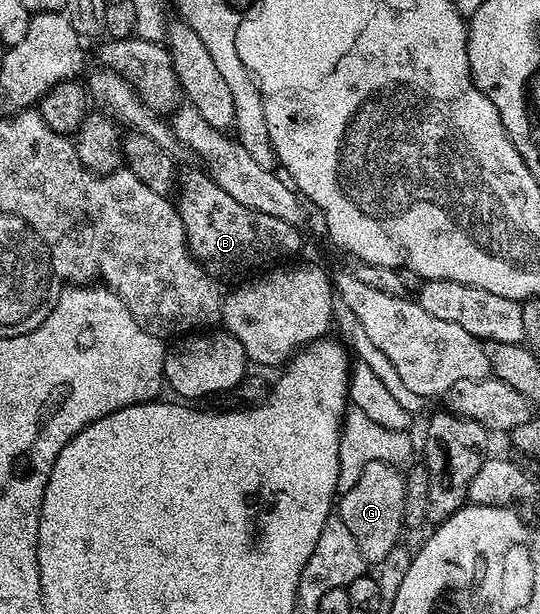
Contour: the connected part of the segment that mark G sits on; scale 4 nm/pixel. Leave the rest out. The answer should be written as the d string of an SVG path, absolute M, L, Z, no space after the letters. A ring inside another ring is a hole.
M371 463L362 469L362 477L354 481L354 489L343 492L338 499L338 518L358 545L365 564L379 565L400 542L404 525L403 499L405 476L390 463Z

